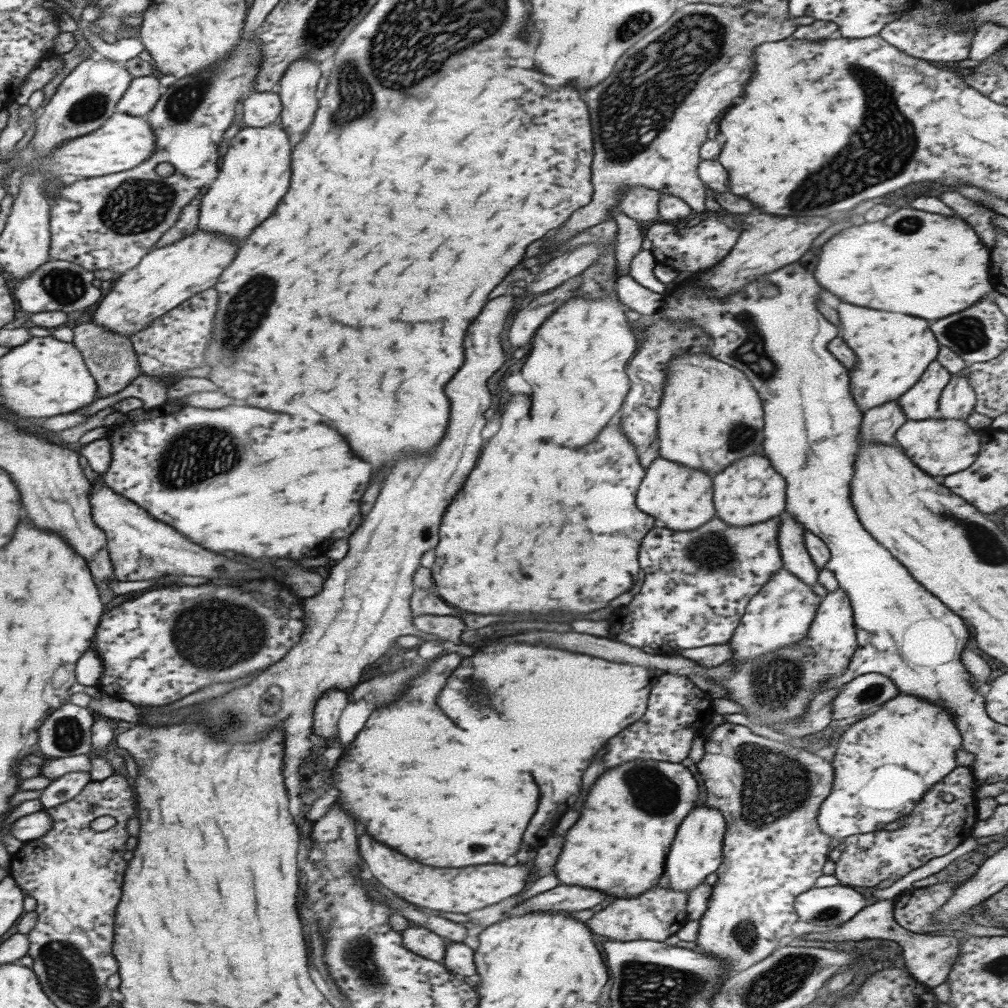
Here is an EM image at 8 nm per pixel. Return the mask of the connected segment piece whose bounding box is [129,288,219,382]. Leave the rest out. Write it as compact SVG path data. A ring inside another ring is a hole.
M209 288L205 292L199 292L191 296L189 300L181 302L173 310L165 312L165 316L159 316L153 320L145 330L133 334L129 340L133 344L133 350L137 354L139 366L143 374L163 378L165 382L173 378L175 372L183 368L197 368L205 360L205 348L213 332L213 318L217 312L217 290Z

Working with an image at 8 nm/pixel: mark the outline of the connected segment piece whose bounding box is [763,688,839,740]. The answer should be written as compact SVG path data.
M839 688L815 694L811 698L811 702L807 704L807 710L795 718L787 718L781 722L765 722L763 720L763 724L767 724L775 732L785 734L787 738L803 740L815 732L825 730L831 724L831 700L835 698L837 692L839 692Z

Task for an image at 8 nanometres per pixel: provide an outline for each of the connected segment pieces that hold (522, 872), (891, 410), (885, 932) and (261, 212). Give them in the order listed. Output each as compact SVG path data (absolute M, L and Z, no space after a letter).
M369 834L359 836L357 850L359 850L361 860L367 864L367 870L381 886L391 890L395 896L407 900L409 904L429 908L429 910L443 910L443 912L467 914L471 910L479 910L483 906L495 904L507 896L517 894L525 886L525 878L529 874L527 864L525 866L485 864L485 866L477 866L477 868L423 866L423 864L407 860L403 854L393 852L391 848L375 842Z
M895 402L881 404L863 414L859 442L875 446L897 446L895 432L907 422L905 414Z
M877 900L871 906L865 906L861 912L857 912L851 920L847 920L845 924L833 928L833 930L825 930L825 932L817 932L817 934L803 934L807 940L819 940L819 942L857 942L857 940L867 940L867 938L881 938L885 940L893 940L903 948L903 956L905 956L905 970L923 986L935 988L941 982L947 980L953 962L959 956L959 948L957 948L957 940L953 936L929 936L929 934L915 934L909 932L905 928L901 928L895 918L893 918L893 900Z
M275 120L265 128L239 130L229 142L227 154L219 162L219 174L201 198L197 232L213 234L231 240L235 246L245 242L245 236L273 214L273 208L289 188L293 144Z

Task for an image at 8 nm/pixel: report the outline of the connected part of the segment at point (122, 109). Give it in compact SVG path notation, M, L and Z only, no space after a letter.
M157 74L133 78L129 88L121 96L121 100L117 102L115 112L145 118L153 110L153 106L159 102L161 94L163 94L163 90L161 90Z

